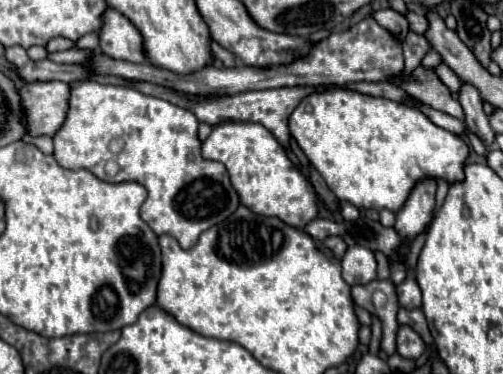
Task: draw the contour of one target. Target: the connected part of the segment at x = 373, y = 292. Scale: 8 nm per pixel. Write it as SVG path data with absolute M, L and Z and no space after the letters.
M373 280L363 286L353 286L353 300L357 306L375 314L383 324L383 340L381 348L391 356L397 352L397 294L395 284L391 280Z

